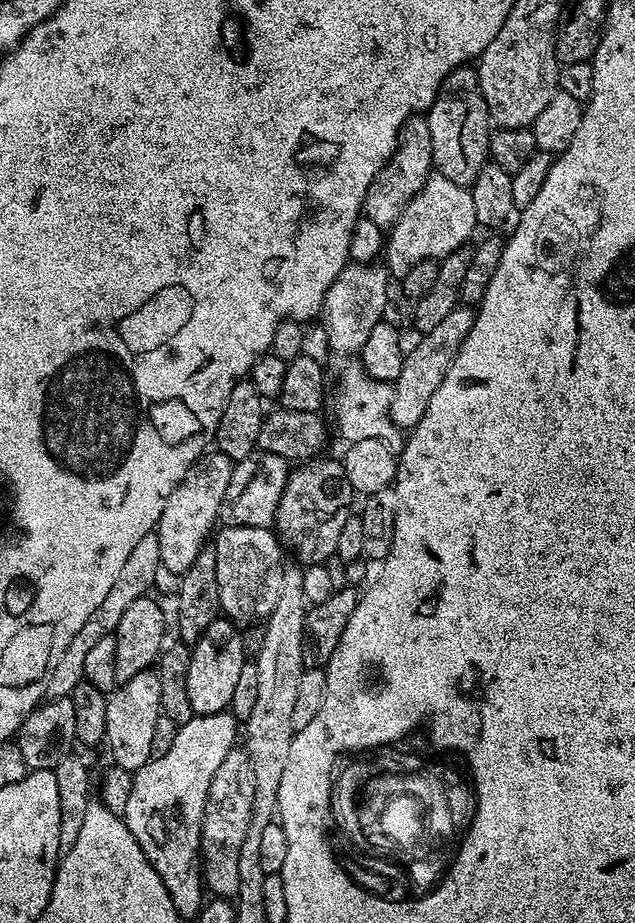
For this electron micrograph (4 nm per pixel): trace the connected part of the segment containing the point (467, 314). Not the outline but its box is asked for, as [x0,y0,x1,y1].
[389,306,475,430]

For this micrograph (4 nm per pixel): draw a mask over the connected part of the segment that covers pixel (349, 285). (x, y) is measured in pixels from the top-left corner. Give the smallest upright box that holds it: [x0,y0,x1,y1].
[322,262,390,357]

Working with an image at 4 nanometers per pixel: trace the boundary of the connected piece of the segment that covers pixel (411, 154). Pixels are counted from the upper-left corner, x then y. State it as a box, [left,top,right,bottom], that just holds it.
[363,114,433,230]

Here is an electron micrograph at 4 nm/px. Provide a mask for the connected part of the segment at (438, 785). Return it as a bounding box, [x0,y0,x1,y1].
[328,722,480,904]

